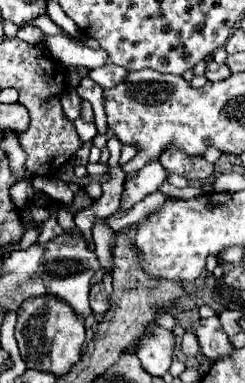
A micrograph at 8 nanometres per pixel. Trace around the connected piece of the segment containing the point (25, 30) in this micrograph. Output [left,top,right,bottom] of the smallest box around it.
[17,24,47,44]

